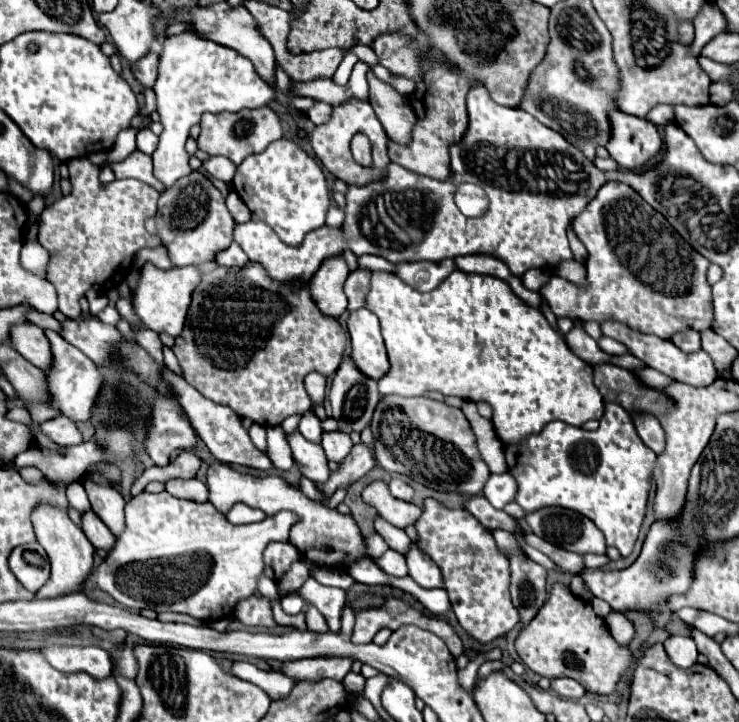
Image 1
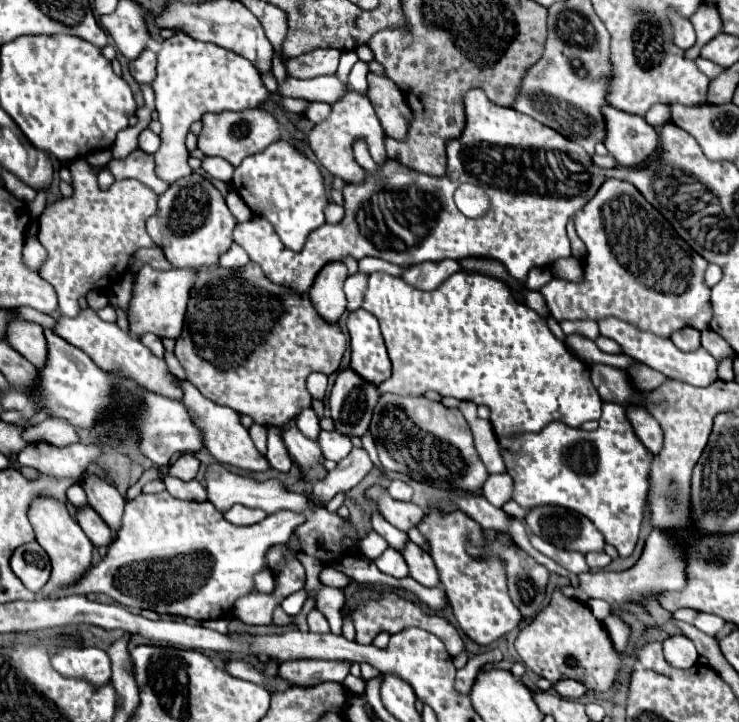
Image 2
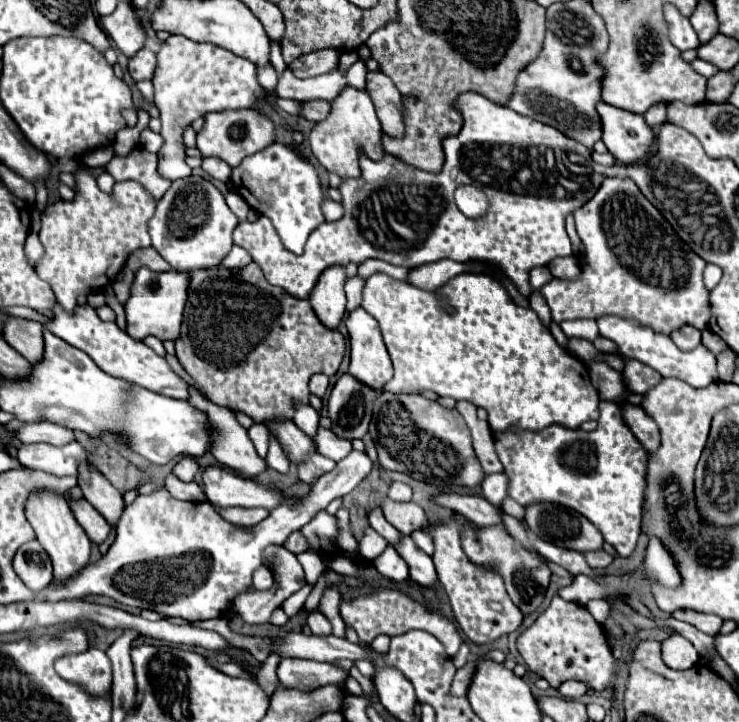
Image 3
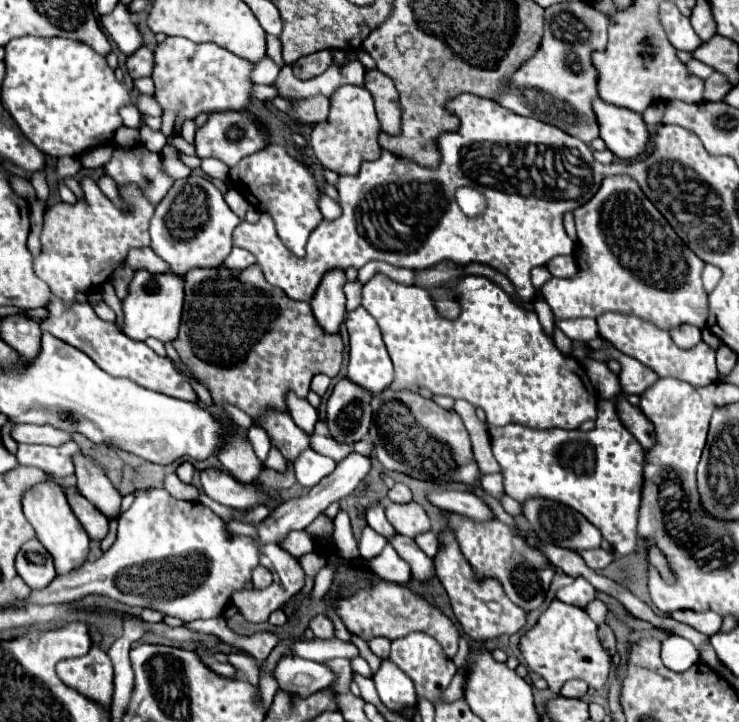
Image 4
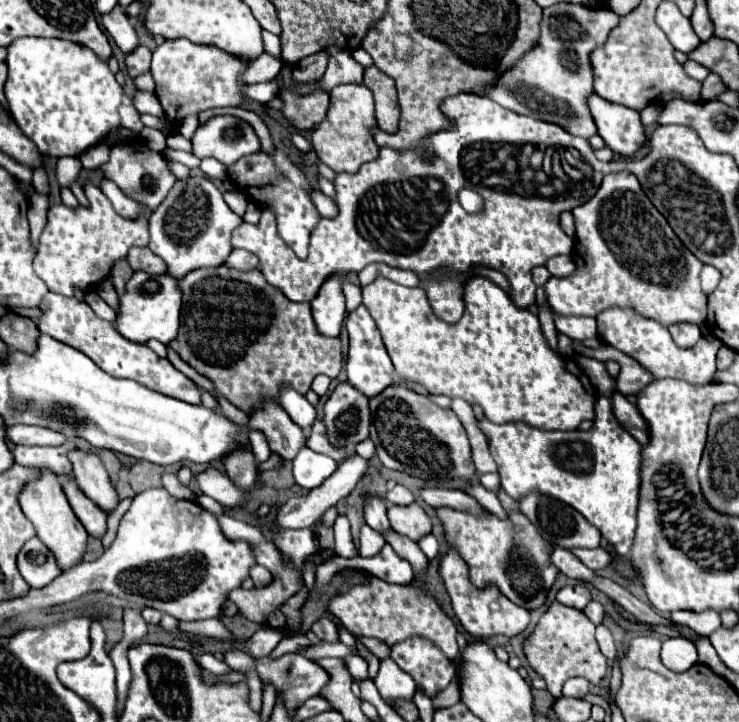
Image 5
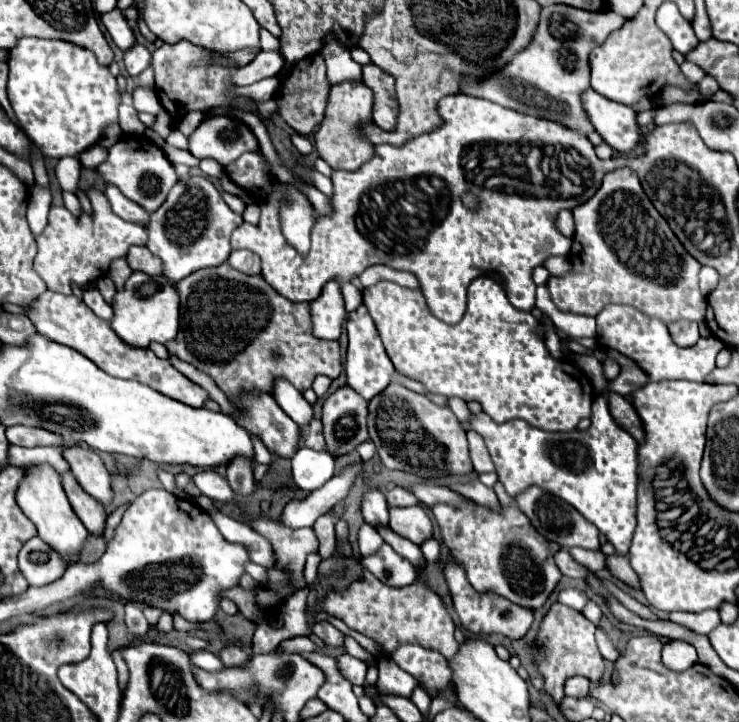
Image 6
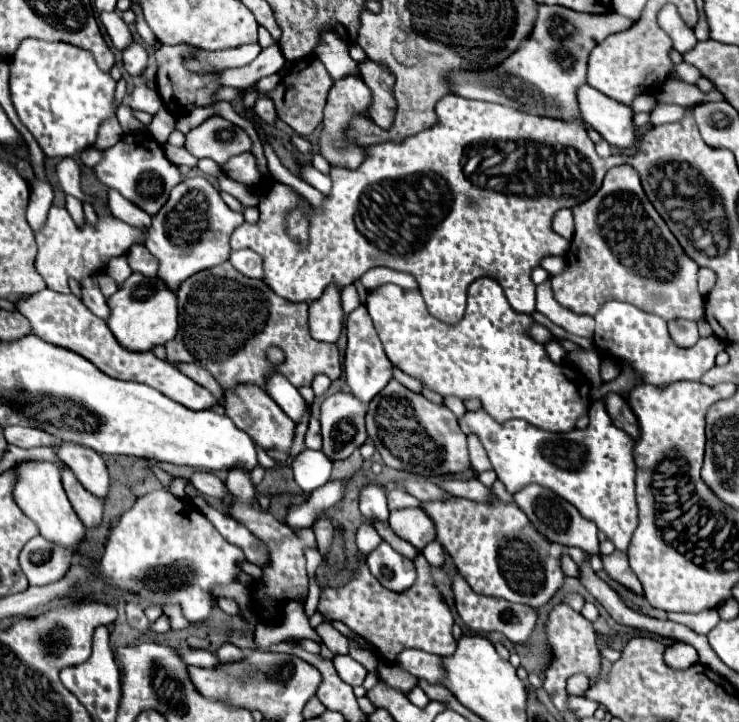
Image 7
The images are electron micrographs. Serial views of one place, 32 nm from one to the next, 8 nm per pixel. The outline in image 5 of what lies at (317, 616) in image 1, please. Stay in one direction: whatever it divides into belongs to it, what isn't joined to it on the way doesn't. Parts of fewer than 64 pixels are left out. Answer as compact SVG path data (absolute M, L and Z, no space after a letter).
M318 618L314 624L312 624L312 632L320 638L320 640L326 640L326 642L336 642L338 640L338 630L336 630L336 624L328 618Z

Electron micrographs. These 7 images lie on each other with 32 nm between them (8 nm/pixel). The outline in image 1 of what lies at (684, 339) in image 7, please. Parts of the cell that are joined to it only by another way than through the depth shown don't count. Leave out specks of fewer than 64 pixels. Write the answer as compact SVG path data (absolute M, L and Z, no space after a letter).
M684 330L672 336L672 342L682 350L682 352L698 352L700 346L700 332L694 330Z

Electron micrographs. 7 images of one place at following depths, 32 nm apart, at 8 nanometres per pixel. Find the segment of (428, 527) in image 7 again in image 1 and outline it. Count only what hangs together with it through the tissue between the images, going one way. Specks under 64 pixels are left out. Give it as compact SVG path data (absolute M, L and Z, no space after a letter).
M384 480L370 482L362 492L362 500L372 506L380 518L388 520L396 528L406 528L408 524L414 524L422 514L420 506L394 498Z

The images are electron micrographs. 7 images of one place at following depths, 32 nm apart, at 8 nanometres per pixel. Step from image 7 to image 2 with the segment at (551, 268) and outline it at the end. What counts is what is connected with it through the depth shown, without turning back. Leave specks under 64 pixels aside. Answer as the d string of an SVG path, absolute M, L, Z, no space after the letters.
M562 258L552 264L552 274L566 278L566 280L572 280L572 282L580 282L584 268L582 268L580 260L576 260L576 258Z

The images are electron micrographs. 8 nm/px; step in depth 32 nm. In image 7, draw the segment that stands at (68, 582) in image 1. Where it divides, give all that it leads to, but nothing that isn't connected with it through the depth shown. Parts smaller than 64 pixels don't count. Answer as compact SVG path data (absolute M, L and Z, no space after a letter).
M24 462L18 466L18 482L14 486L14 500L24 514L38 526L40 536L62 548L76 548L86 538L86 528L72 510L60 482L60 472L50 462Z

